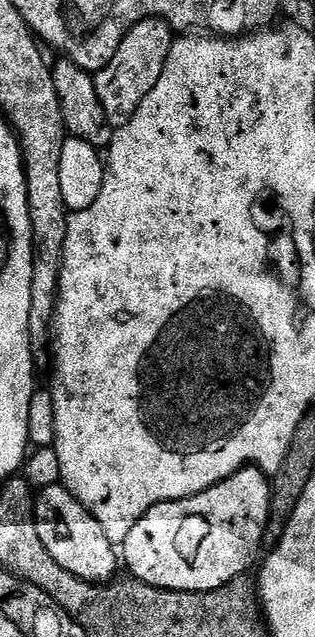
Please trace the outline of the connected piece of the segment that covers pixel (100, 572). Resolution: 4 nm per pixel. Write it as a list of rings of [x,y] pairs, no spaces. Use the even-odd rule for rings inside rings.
[[[61,485],[44,487],[37,492],[33,505],[34,523],[38,527],[40,541],[44,541],[44,549],[52,553],[52,561],[56,561],[60,569],[68,569],[68,573],[89,583],[103,585],[119,574],[120,555],[115,543],[108,541],[104,525],[100,525],[100,521],[90,515],[87,507],[72,492]]]

